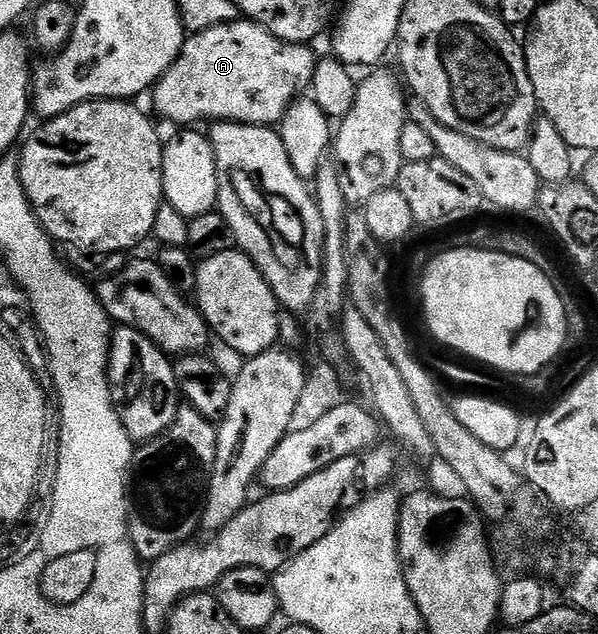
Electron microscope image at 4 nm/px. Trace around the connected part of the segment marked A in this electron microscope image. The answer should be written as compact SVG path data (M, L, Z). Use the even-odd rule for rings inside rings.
M237 21L218 25L214 29L197 31L185 38L180 56L156 82L150 98L162 118L169 119L172 123L184 123L180 125L223 121L248 123L251 127L272 127L279 124L288 107L311 88L318 62L318 55L315 55L312 49L302 43L283 43L265 27L251 21Z

